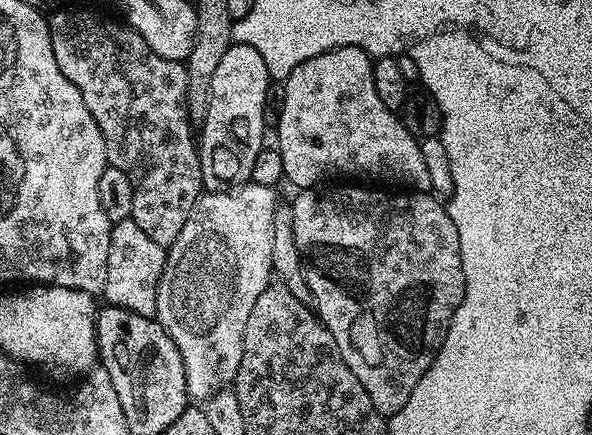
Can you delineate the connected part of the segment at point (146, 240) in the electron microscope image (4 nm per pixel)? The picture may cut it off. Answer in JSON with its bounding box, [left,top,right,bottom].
[102,219,167,316]

